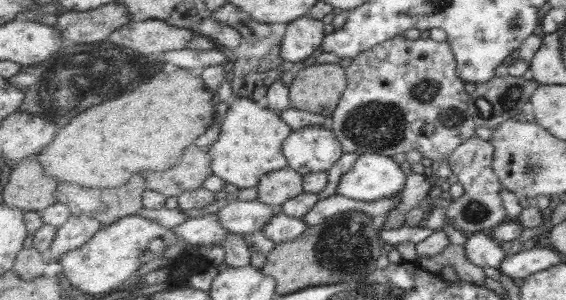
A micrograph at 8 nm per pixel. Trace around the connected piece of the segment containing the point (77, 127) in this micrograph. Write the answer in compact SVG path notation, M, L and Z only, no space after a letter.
M175 67L170 68L170 71L176 73L170 77L168 73L160 73L148 83L140 85L136 91L96 105L76 117L70 125L60 128L56 140L39 153L39 160L47 173L61 183L69 181L84 187L114 188L126 185L136 173L142 174L148 170L168 171L176 167L186 151L196 143L196 139L214 125L218 115L218 93L206 87L202 75L192 75L185 68Z

